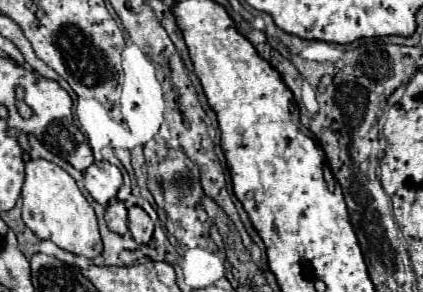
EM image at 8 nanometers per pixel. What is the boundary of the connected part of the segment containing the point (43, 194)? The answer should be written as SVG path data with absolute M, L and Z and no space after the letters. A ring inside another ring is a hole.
M30 159L26 163L26 179L22 185L22 203L22 219L40 239L50 239L60 249L88 259L102 253L96 213L78 189L76 181L62 167L46 159Z

